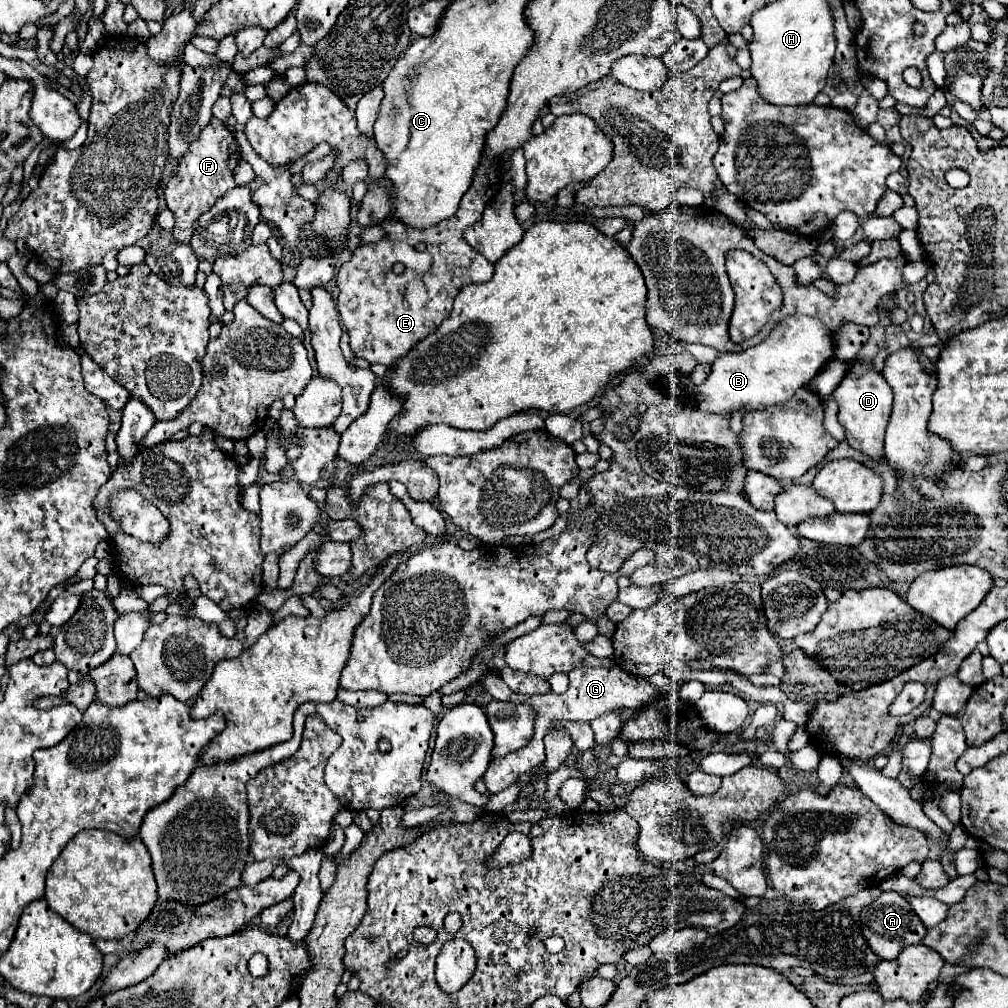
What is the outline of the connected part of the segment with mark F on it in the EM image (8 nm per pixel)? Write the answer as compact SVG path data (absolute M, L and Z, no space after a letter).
M212 119L210 125L202 129L198 141L194 141L190 149L184 153L184 157L180 159L178 173L168 181L166 191L164 191L166 205L176 217L176 225L172 229L172 235L176 241L188 245L198 217L206 213L210 207L214 207L216 199L222 197L222 193L236 187L232 175L238 165L238 157L240 157L240 147L234 135L226 129L224 123Z

